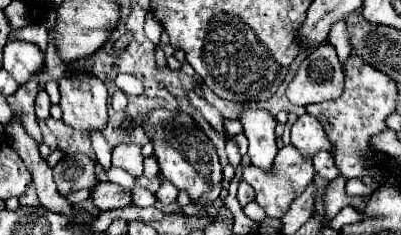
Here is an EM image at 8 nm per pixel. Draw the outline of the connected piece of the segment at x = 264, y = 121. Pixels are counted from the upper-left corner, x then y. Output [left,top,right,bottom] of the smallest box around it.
[240,110,278,170]

